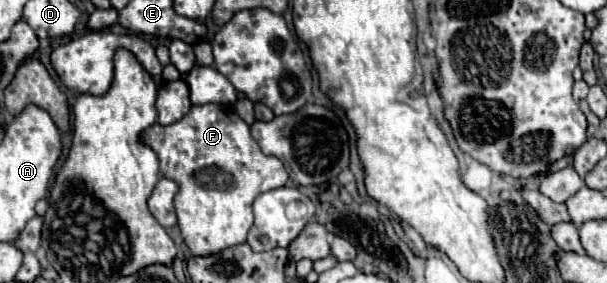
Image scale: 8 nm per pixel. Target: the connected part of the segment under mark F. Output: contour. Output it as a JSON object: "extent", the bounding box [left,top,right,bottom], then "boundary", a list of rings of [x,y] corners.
{"extent":[141,104,289,256],"boundary":[[[231,104],[191,106],[189,114],[185,114],[185,118],[181,118],[179,122],[173,122],[169,126],[153,124],[141,134],[141,138],[159,156],[163,176],[179,184],[179,192],[175,196],[175,212],[183,240],[195,256],[211,256],[229,246],[247,242],[249,228],[253,226],[253,200],[267,190],[285,186],[285,182],[289,180],[283,162],[275,156],[267,156],[261,152],[259,144],[249,134],[249,124],[239,118]]]}

